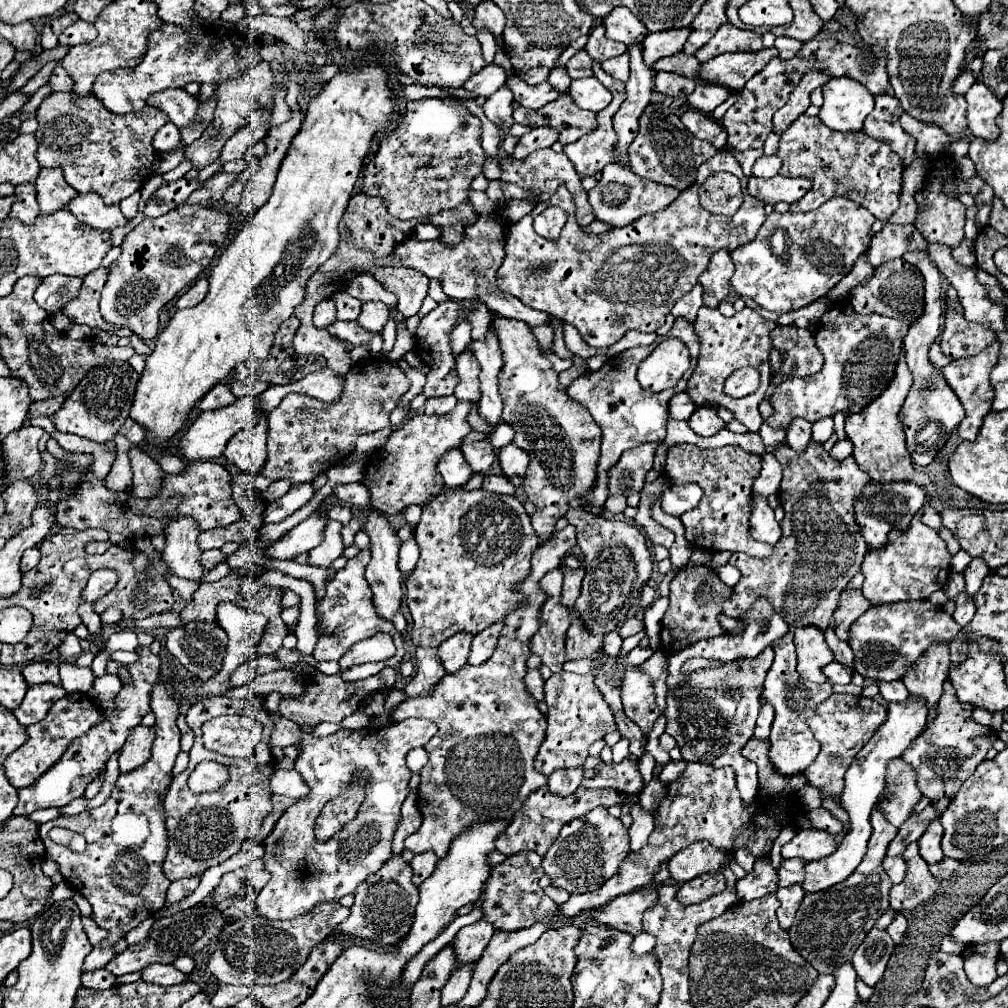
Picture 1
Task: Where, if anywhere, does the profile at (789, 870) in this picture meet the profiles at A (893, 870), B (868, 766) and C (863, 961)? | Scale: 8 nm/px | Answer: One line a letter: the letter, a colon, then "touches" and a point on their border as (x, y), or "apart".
A: apart
B: touches (804, 873)
C: apart

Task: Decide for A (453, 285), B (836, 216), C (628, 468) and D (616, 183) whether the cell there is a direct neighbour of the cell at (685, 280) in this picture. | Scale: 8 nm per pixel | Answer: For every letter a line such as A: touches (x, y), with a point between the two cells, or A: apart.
A: touches (511, 294)
B: touches (753, 238)
C: apart
D: touches (648, 213)

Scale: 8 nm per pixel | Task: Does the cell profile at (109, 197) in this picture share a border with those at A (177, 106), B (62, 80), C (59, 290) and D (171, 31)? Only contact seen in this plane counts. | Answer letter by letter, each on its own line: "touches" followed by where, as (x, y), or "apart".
A: touches (160, 110)
B: touches (62, 92)
C: apart
D: touches (112, 111)

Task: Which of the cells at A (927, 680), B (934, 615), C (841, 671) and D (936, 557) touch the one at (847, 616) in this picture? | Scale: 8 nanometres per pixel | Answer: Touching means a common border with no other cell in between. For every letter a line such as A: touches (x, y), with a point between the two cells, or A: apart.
A: apart
B: touches (854, 621)
C: apart
D: touches (862, 591)

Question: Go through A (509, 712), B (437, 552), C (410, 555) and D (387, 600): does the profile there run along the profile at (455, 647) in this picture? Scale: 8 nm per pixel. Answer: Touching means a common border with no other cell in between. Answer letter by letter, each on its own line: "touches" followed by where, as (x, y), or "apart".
A: touches (457, 669)
B: touches (455, 634)
C: apart
D: apart

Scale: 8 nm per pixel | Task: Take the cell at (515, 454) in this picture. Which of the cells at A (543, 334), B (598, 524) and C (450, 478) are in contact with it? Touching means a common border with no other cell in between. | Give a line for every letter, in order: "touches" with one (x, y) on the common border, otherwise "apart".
A: apart
B: apart
C: apart

